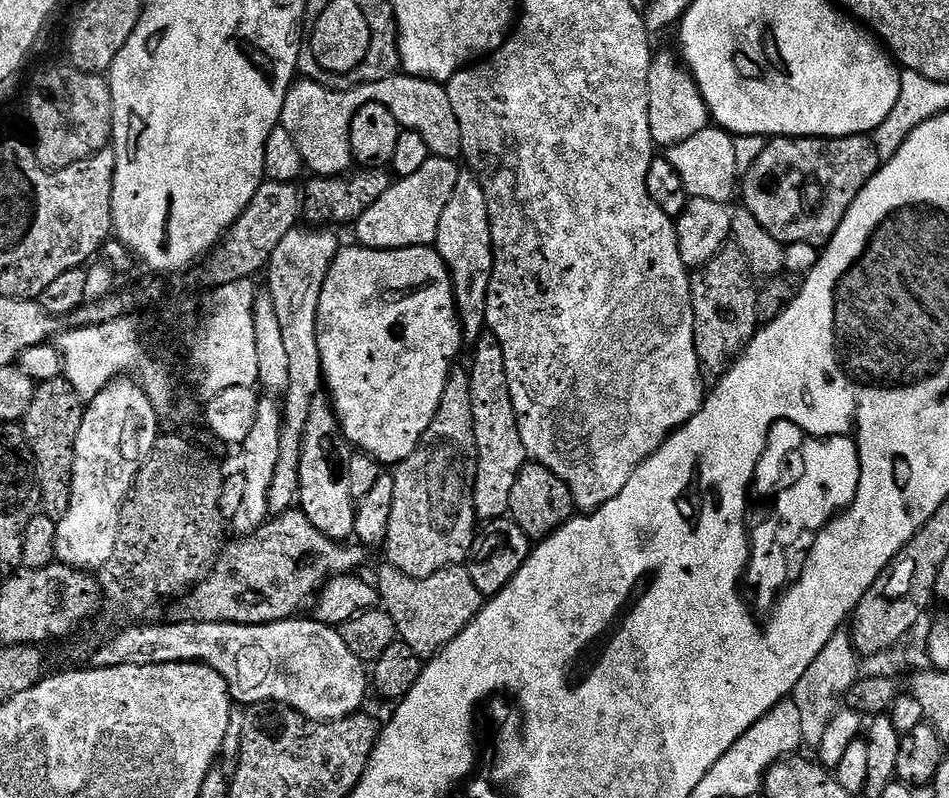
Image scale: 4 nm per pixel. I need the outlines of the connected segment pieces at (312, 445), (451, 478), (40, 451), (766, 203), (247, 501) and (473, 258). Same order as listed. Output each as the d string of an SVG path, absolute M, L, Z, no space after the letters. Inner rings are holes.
M318 394L310 402L310 414L306 418L306 430L304 431L304 441L302 442L302 458L300 459L300 494L298 497L299 511L306 514L306 518L310 518L310 522L314 522L314 526L318 526L318 530L322 530L322 534L326 534L326 538L337 542L348 542L353 539L356 530L356 505L358 501L352 497L350 490L350 478L348 477L348 465L346 458L353 455L354 449L349 444L348 439L344 436L344 432L340 429L340 420L336 416L336 410L332 407L332 401L327 395Z
M453 367L446 378L446 390L442 390L442 402L434 414L434 422L422 434L414 454L395 465L391 473L394 478L394 506L390 506L388 527L387 563L392 564L411 580L430 578L438 570L463 565L471 557L478 540L476 507L474 506L474 478L476 477L476 443L474 442L474 410L470 402L470 378L468 368Z
M66 379L37 383L36 393L24 415L28 420L29 439L43 465L40 468L42 481L42 512L54 521L59 521L66 514L72 497L72 441L78 438L86 401L80 397L78 390L70 386Z
M871 135L862 136L838 136L835 138L805 138L803 136L777 136L769 139L765 143L762 154L758 154L758 158L754 162L754 166L750 166L750 170L743 173L742 176L742 196L744 192L743 207L750 210L750 214L754 214L754 218L758 218L758 222L762 222L762 226L766 226L766 230L770 230L770 234L774 234L774 238L778 238L778 242L785 246L797 244L798 242L806 242L823 246L831 240L832 236L838 230L838 226L842 226L842 218L846 218L846 214L850 210L850 206L854 202L854 198L858 198L858 194L870 182L870 178L880 169L880 155L876 149L876 141Z
M272 398L261 399L256 408L256 417L250 426L250 434L246 434L246 442L242 445L244 452L244 468L242 475L246 478L246 487L242 502L238 511L234 513L234 518L230 522L230 528L236 531L237 537L251 536L257 532L263 524L268 523L270 513L270 482L274 482L274 470L278 468L278 449L282 447L282 434L280 425L282 423L282 408L276 404ZM268 399L268 400L267 400Z
M470 170L461 171L456 193L450 198L450 206L442 210L442 222L438 222L434 247L452 274L456 312L460 316L465 341L475 342L486 330L486 298L492 277L492 227L486 194Z

